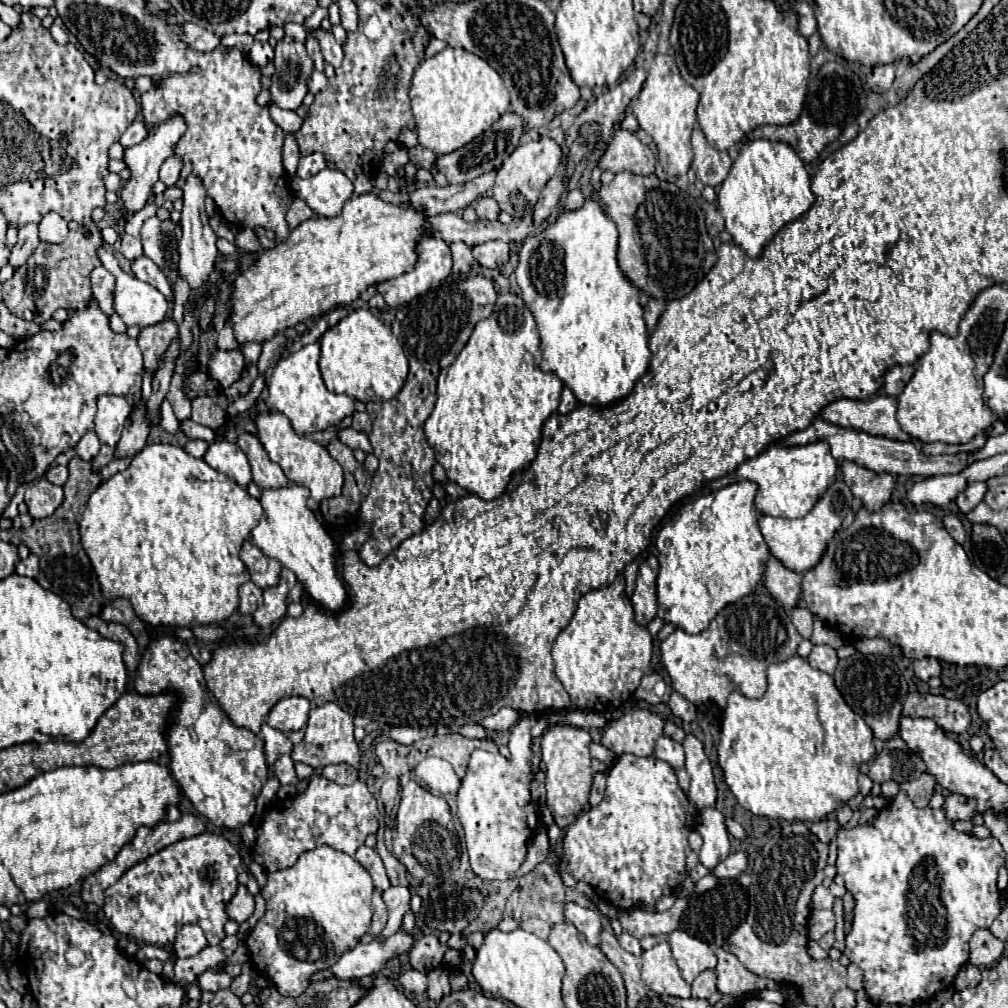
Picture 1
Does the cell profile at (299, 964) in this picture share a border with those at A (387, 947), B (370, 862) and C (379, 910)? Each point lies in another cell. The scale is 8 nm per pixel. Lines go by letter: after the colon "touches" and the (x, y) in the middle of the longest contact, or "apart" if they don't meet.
A: touches (342, 954)
B: touches (366, 871)
C: touches (371, 910)

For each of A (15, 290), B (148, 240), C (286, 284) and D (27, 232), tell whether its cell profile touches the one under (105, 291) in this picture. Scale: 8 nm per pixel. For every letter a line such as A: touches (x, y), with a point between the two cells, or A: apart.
A: touches (90, 280)
B: apart
C: apart
D: apart

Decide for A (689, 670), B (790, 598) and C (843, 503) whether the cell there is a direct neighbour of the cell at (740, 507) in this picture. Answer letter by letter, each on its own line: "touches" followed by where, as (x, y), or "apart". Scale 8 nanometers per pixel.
A: touches (718, 613)
B: touches (763, 572)
C: touches (762, 535)

